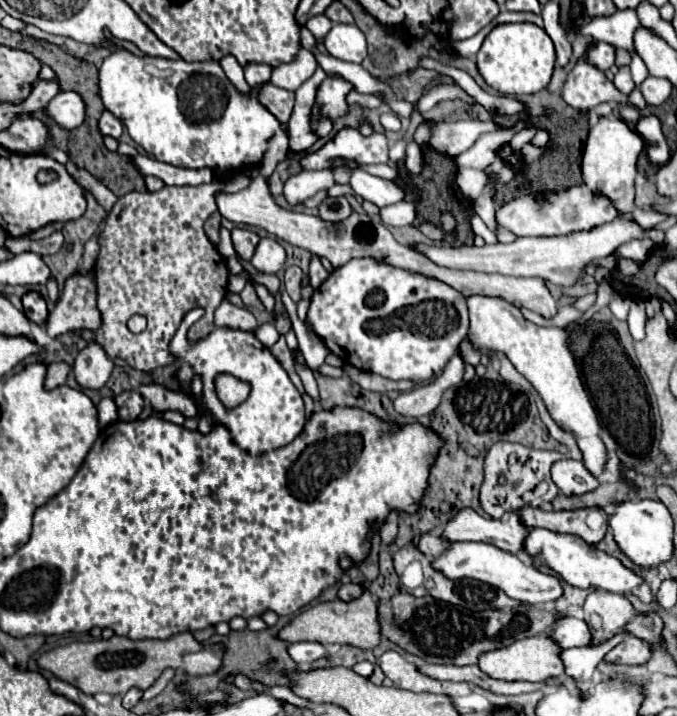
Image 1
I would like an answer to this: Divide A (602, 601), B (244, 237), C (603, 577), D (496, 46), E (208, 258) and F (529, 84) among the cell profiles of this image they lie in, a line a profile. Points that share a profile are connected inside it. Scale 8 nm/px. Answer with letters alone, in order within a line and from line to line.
A
B
C
D F
E

